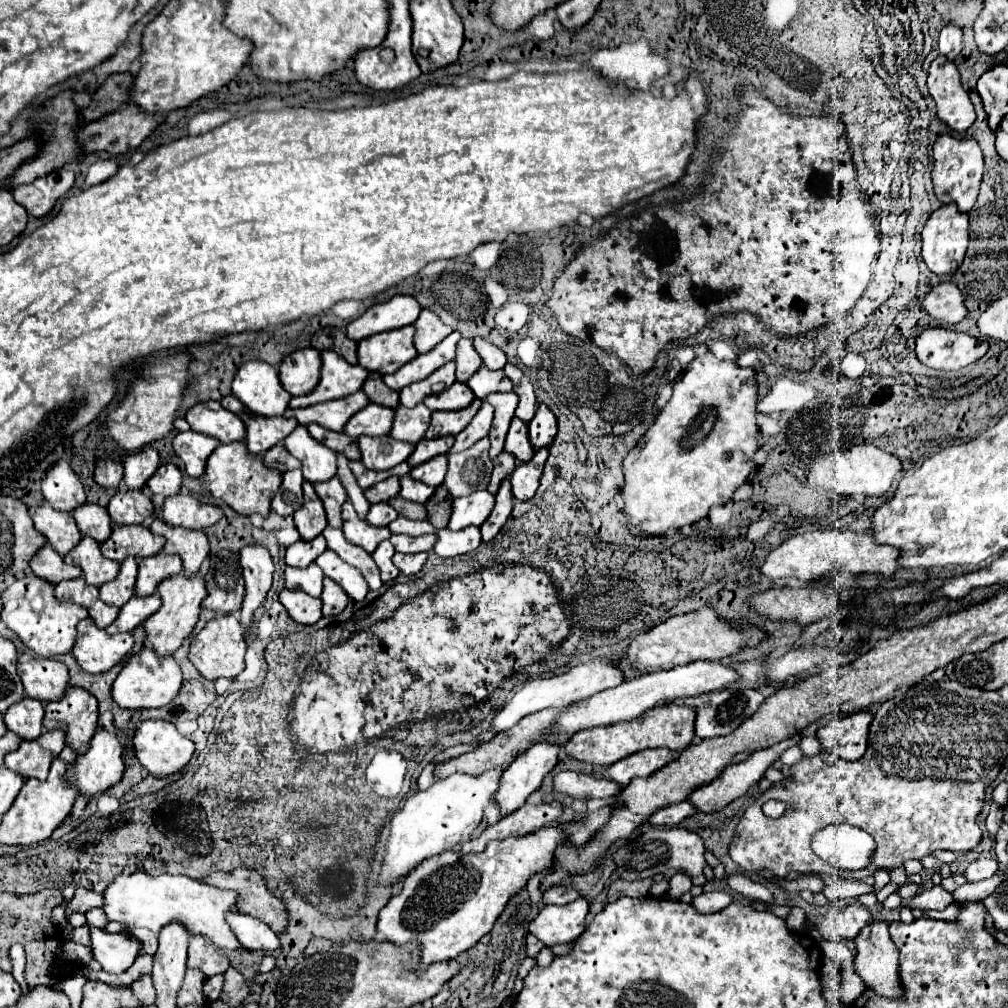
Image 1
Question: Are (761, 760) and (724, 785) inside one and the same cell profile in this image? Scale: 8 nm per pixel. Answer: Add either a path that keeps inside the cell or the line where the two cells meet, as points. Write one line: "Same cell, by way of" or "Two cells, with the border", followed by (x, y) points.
Same cell, by way of (741, 772)

